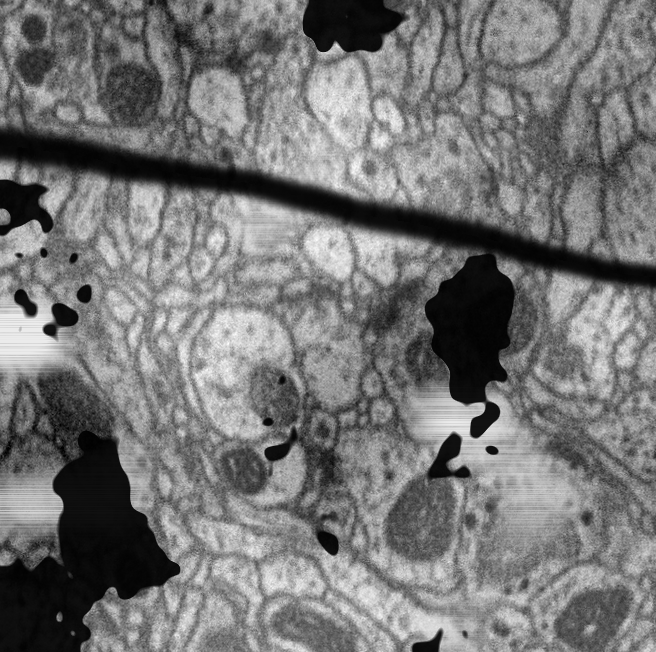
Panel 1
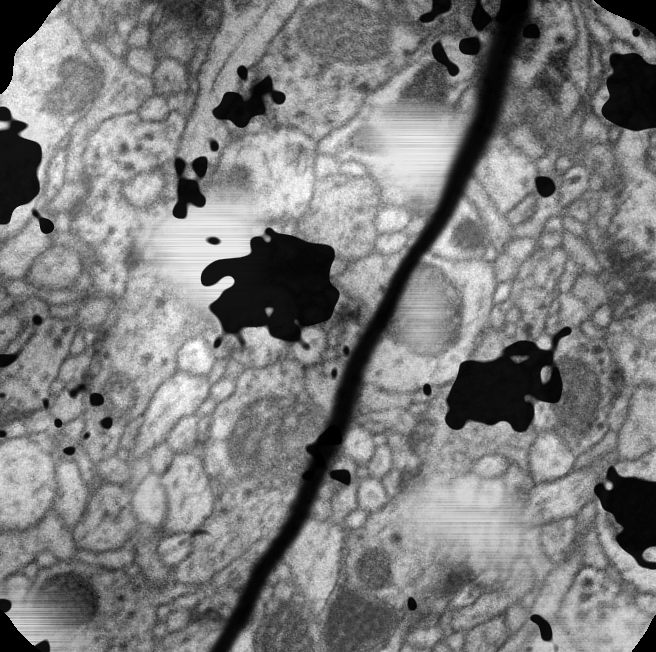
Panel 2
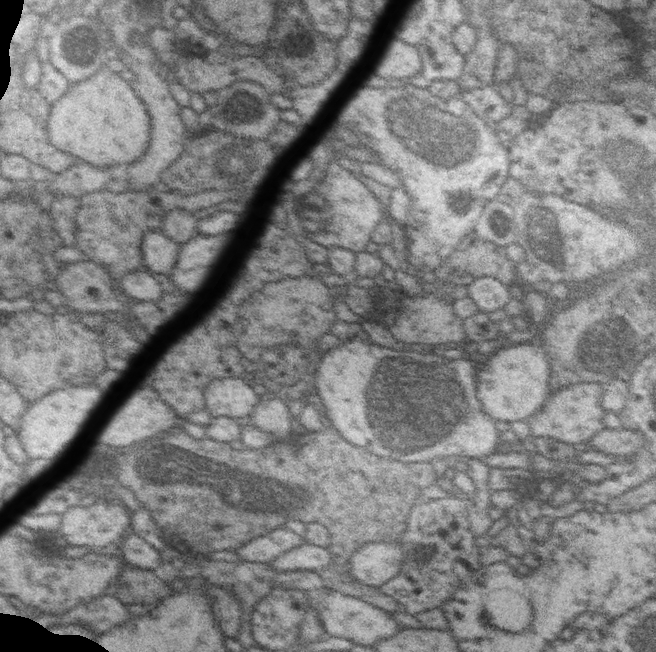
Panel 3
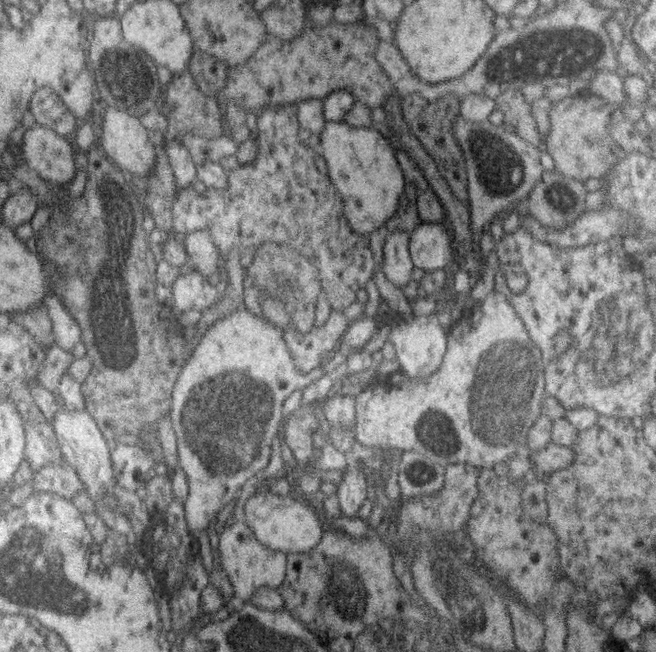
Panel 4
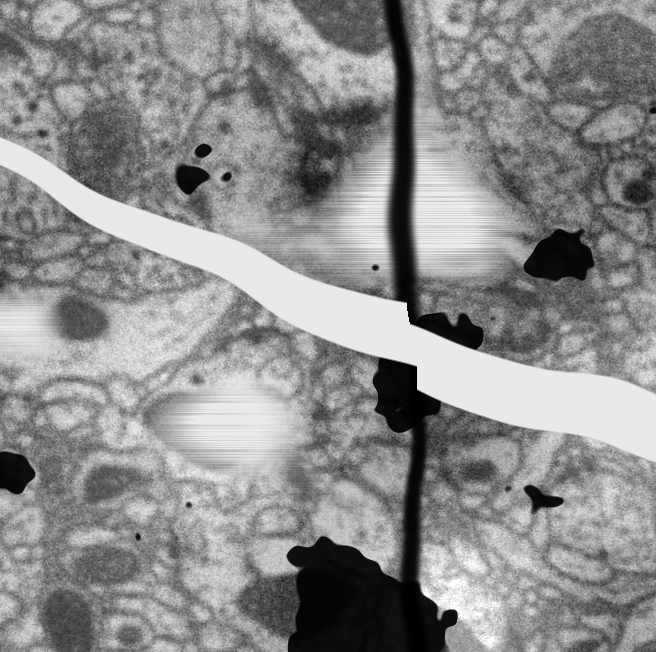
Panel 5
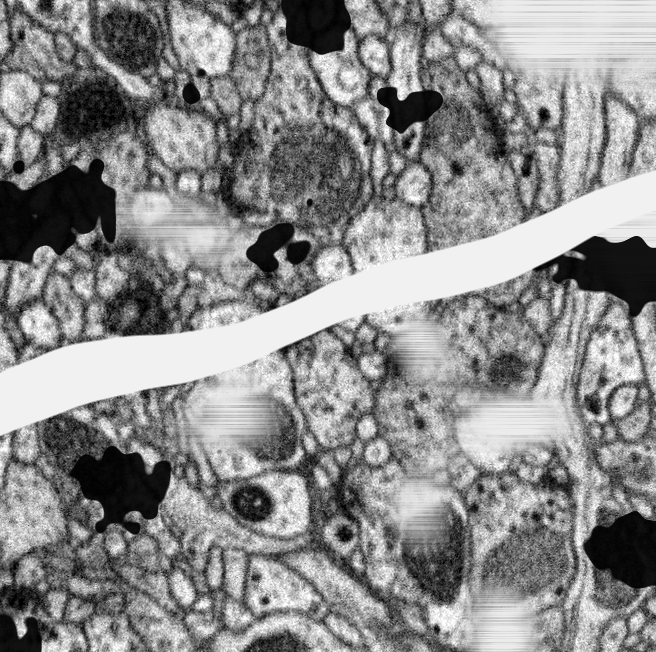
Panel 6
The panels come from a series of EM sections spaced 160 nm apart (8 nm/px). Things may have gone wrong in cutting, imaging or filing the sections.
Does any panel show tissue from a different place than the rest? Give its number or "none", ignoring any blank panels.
5

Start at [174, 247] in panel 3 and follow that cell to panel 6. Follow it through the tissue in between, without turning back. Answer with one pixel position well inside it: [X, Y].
[374, 51]

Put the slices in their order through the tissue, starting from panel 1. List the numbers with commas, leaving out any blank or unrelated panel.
1, 6, 2, 3, 4

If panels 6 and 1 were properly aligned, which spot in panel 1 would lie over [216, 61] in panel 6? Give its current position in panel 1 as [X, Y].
[217, 109]

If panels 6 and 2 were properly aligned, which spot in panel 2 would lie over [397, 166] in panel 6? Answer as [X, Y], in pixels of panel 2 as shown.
[199, 389]

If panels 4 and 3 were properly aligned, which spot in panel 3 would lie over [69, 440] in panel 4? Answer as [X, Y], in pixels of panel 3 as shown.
[396, 567]

